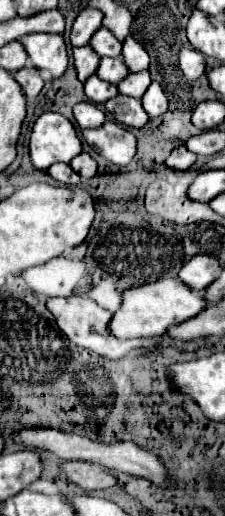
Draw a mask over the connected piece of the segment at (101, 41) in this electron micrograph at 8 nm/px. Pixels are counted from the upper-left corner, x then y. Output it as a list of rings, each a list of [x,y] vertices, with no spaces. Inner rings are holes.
[[[100,28],[92,40],[90,46],[100,54],[100,56],[110,56],[110,58],[120,58],[122,56],[122,42],[108,30]]]

